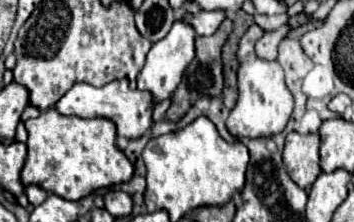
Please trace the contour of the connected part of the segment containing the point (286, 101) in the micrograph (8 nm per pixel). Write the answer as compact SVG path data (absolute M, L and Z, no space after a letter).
M253 23L239 41L239 49L237 49L239 97L227 119L227 129L235 137L253 137L255 139L255 137L277 135L285 129L285 125L291 117L291 111L293 111L293 95L285 85L281 65L277 61L265 61L255 55L255 43L263 35L265 35L265 31L257 23Z

